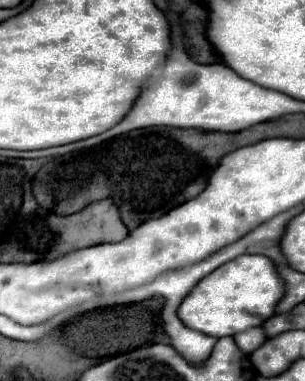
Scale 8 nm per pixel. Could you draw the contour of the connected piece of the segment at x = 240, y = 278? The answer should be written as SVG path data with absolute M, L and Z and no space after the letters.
M241 255L203 277L183 299L177 313L187 327L219 339L261 327L275 313L279 299L283 299L283 279L279 279L271 259L265 255Z

